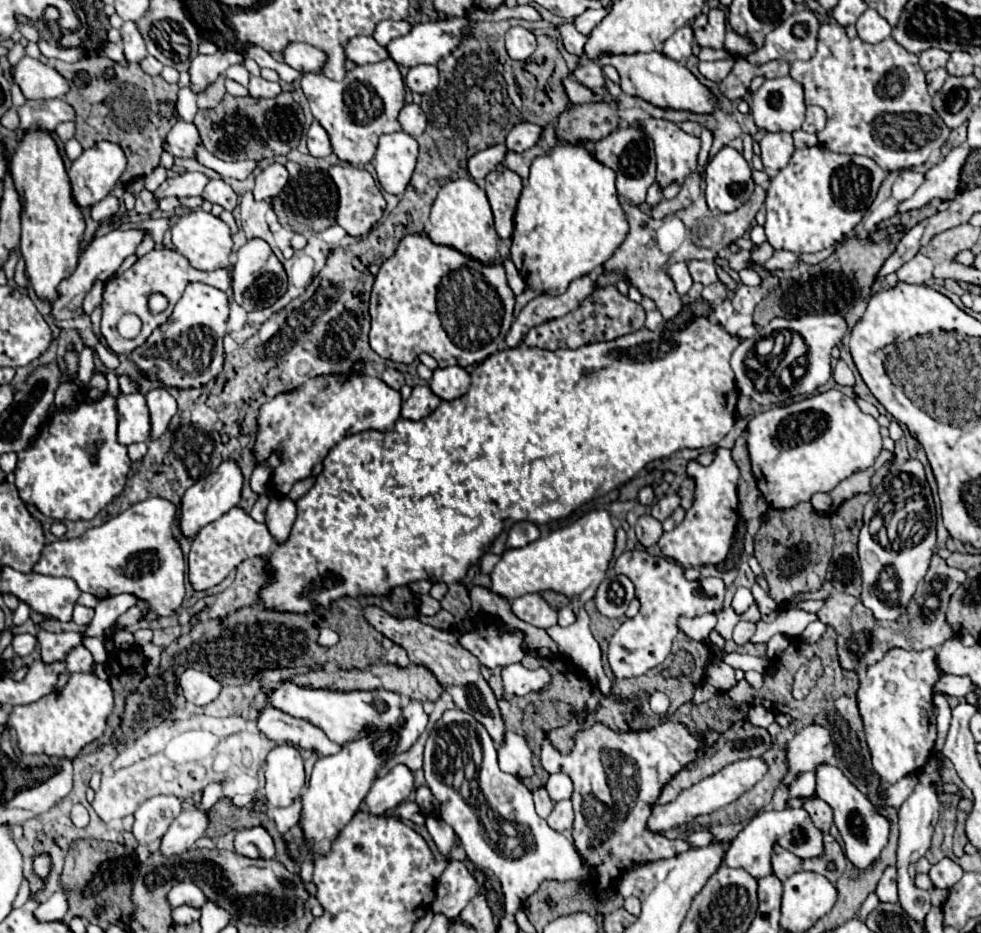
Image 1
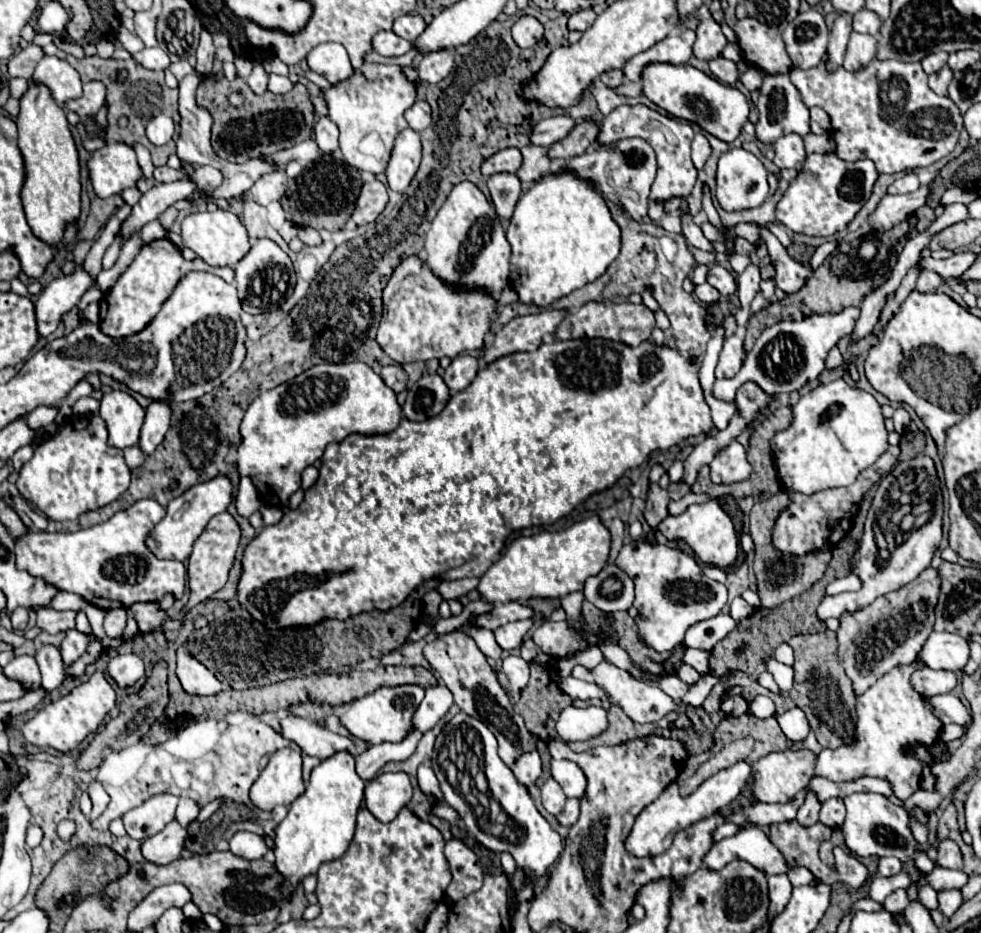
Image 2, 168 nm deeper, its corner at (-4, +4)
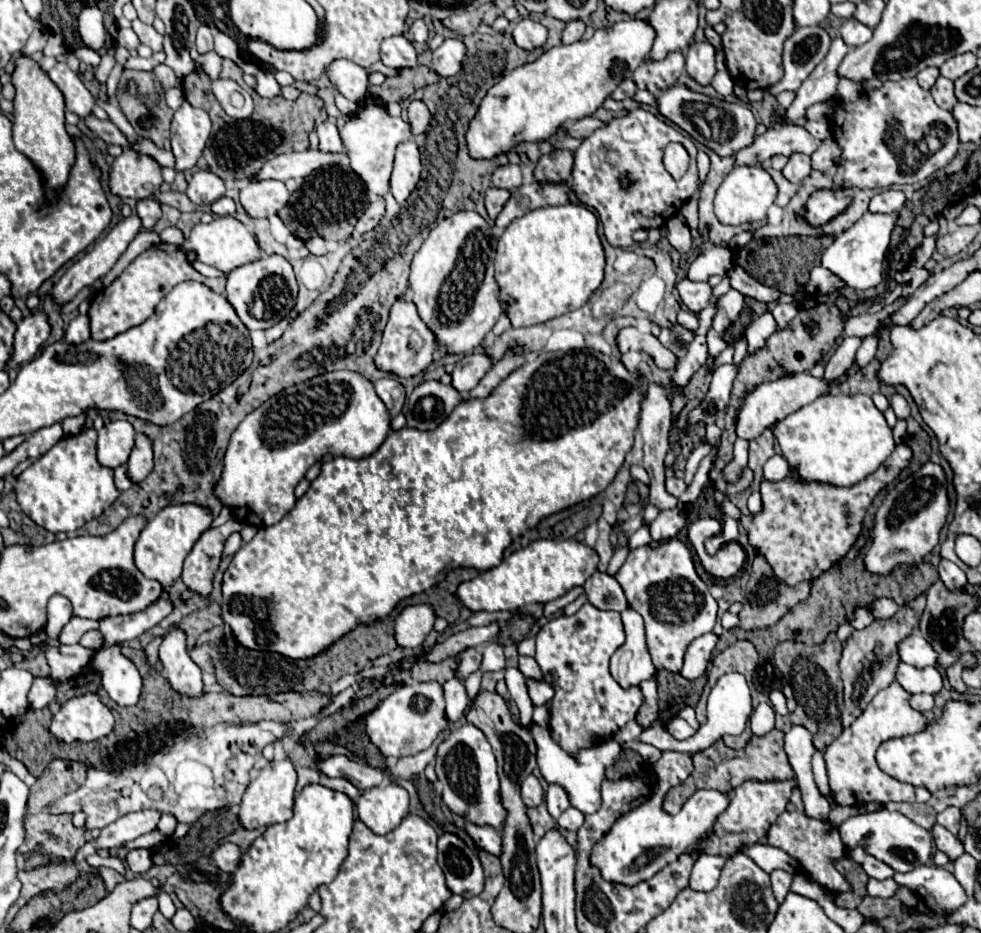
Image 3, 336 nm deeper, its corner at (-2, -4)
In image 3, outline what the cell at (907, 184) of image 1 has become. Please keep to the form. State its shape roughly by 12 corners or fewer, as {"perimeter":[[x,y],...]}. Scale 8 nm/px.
{"perimeter":[[886,189],[870,199],[870,213],[894,213],[906,203],[902,191]]}

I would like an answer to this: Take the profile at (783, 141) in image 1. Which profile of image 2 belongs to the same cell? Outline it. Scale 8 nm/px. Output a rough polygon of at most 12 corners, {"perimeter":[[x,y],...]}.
{"perimeter":[[796,133],[774,141],[774,165],[796,169],[806,159]]}

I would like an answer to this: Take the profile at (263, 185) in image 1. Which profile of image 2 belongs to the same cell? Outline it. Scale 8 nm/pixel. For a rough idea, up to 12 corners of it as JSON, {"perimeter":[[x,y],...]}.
{"perimeter":[[284,171],[262,175],[250,189],[258,205],[278,201],[288,187]]}

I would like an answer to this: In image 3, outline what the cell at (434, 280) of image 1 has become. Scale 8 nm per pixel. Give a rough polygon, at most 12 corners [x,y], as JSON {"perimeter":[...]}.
{"perimeter":[[408,299],[392,305],[376,369],[414,377],[438,345]]}

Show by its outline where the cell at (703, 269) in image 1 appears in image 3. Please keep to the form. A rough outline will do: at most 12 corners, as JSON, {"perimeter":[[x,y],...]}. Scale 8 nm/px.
{"perimeter":[[730,289],[718,299],[712,327],[724,333],[738,319],[744,295]]}

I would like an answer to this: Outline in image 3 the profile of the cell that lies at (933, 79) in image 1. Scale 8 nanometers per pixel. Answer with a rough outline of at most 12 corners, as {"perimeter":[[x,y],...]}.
{"perimeter":[[938,77],[932,91],[934,101],[950,111],[956,103],[954,83]]}

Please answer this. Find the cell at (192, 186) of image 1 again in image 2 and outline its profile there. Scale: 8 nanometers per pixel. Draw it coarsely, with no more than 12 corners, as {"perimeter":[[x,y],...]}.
{"perimeter":[[194,179],[154,185],[132,207],[128,239],[196,189]]}

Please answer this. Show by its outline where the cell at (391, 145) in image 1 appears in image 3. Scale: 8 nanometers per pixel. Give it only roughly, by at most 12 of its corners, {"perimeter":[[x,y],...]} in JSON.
{"perimeter":[[414,141],[398,145],[390,189],[404,205],[420,181]]}

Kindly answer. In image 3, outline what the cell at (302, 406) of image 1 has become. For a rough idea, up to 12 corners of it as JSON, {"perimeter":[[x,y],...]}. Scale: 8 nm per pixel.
{"perimeter":[[322,373],[232,433],[216,499],[274,525],[322,459],[390,433],[374,385]]}

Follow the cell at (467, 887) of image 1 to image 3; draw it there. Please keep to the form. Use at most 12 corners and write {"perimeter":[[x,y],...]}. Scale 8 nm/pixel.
{"perimeter":[[458,835],[438,837],[438,865],[454,893],[484,889],[476,849]]}

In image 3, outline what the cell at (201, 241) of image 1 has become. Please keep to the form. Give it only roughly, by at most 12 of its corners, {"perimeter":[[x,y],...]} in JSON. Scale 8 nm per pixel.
{"perimeter":[[236,217],[198,223],[184,251],[224,273],[262,257]]}

